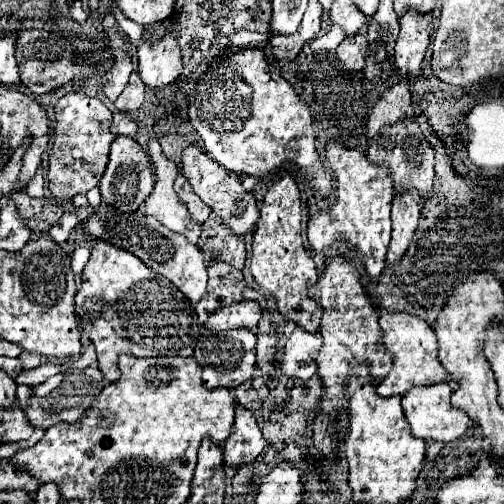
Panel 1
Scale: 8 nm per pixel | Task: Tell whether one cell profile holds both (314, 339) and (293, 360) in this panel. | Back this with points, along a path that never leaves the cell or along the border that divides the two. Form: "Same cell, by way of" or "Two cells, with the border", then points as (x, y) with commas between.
Same cell, by way of (292, 359)

